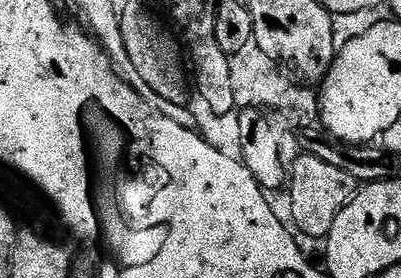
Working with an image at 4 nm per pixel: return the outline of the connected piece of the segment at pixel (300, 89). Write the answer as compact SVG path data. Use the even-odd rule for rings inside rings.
M255 43L246 46L242 52L233 54L231 78L236 92L236 103L240 110L250 107L278 109L283 113L284 123L288 127L287 130L290 131L302 127L319 126L319 96L317 92L308 90L311 88L304 85L288 85L289 78L280 70L279 65L272 61Z

